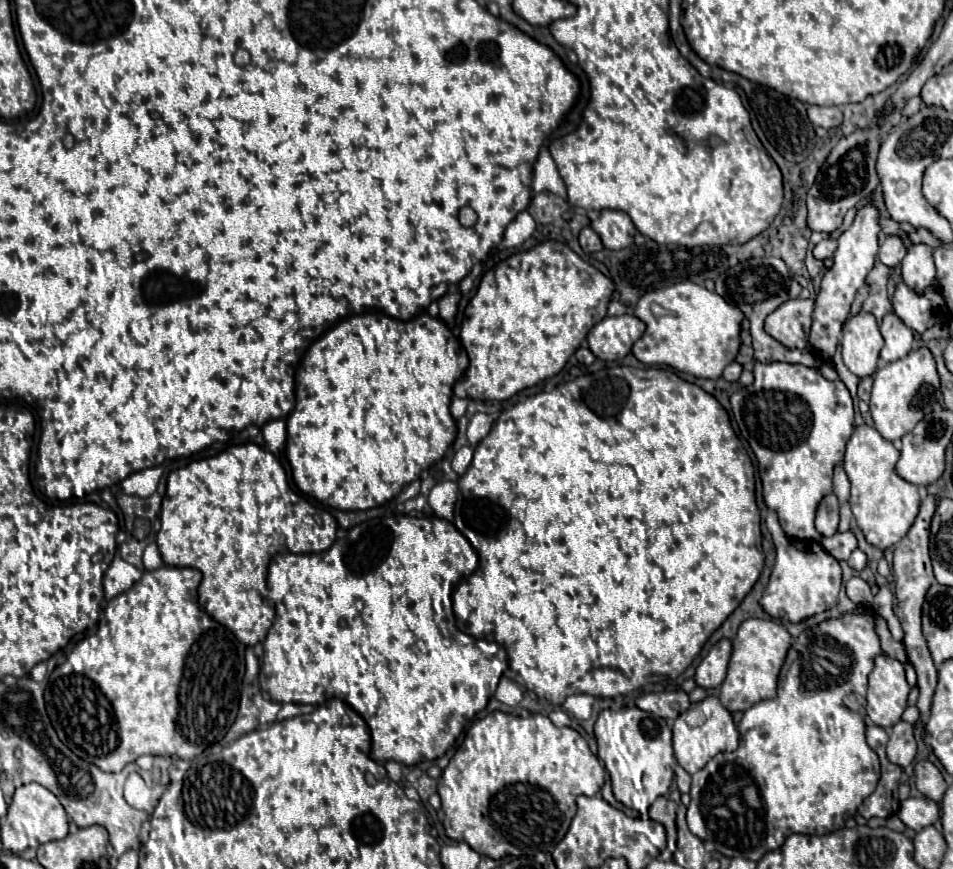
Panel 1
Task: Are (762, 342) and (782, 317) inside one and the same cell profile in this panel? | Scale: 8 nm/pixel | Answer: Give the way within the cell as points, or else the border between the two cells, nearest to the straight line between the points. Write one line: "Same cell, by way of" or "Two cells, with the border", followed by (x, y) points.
Two cells, with the border (790, 298), (767, 316), (764, 323), (765, 332), (781, 342), (781, 344), (787, 346), (787, 348), (803, 349), (810, 347)

